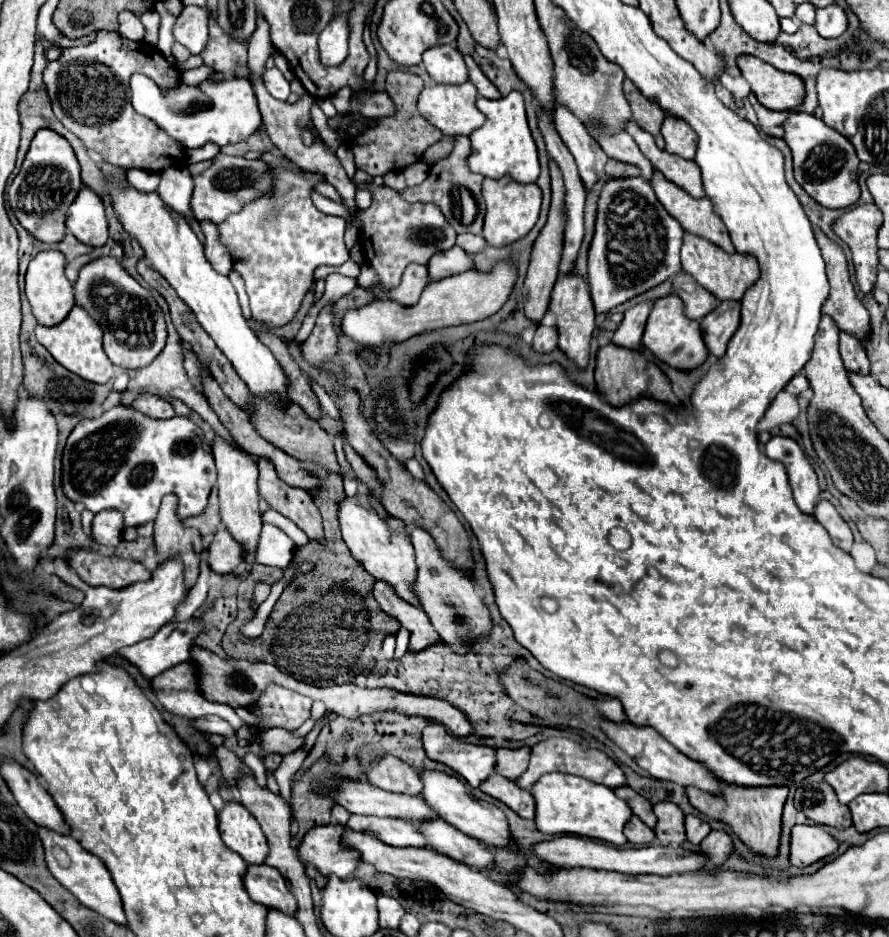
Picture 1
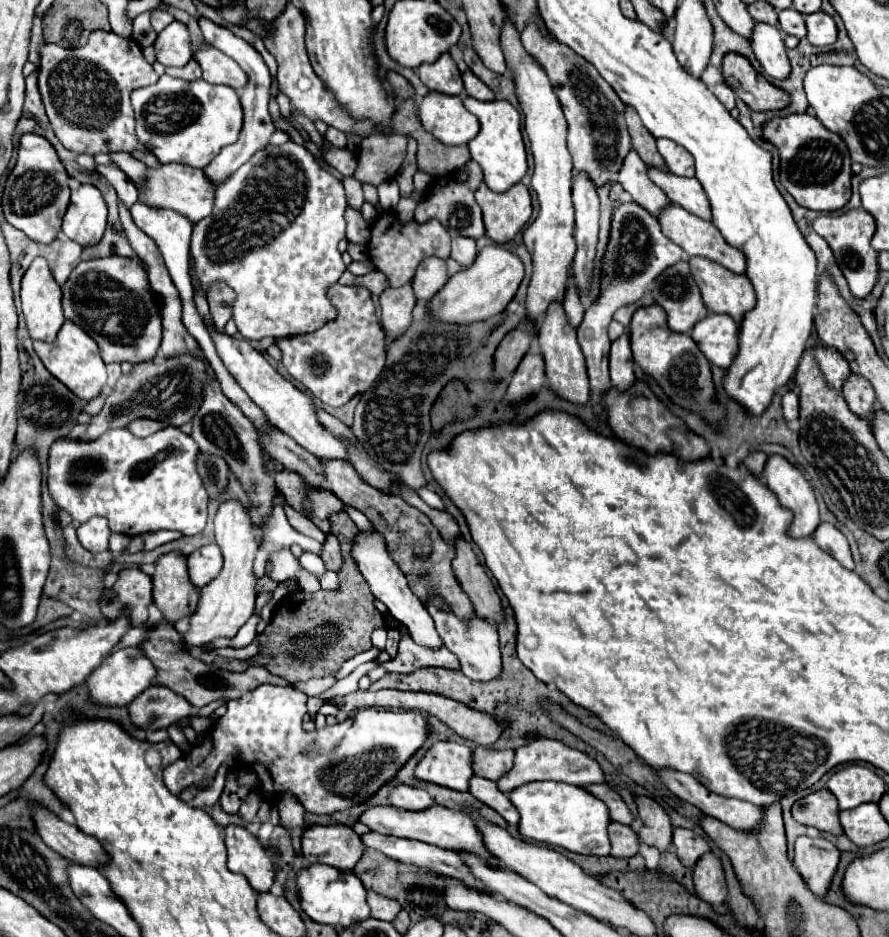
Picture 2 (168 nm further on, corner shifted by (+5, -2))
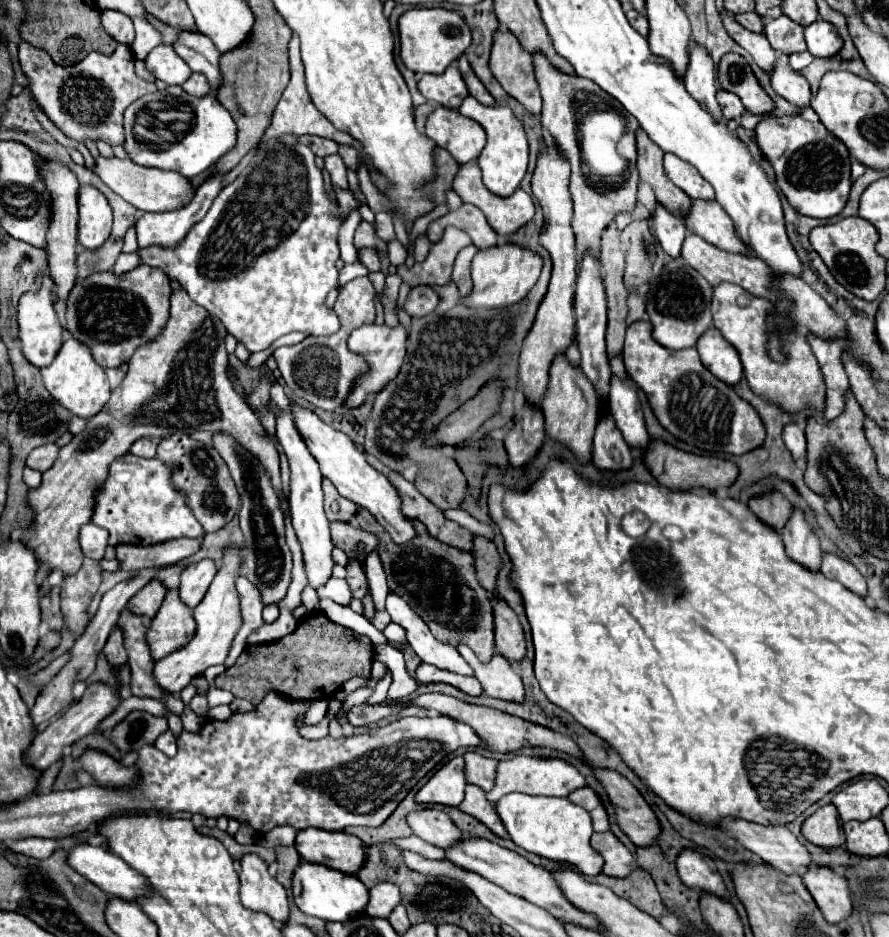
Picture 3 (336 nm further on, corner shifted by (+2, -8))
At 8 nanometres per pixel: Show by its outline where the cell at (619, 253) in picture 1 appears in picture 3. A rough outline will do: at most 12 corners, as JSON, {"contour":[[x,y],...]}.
{"contour":[[609,412],[597,422],[593,464],[609,472],[629,470],[633,452]]}

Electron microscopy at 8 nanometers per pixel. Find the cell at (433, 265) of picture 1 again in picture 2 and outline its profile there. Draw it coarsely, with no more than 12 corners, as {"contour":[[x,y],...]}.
{"contour":[[424,258],[414,274],[416,298],[428,300],[448,280],[446,262]]}

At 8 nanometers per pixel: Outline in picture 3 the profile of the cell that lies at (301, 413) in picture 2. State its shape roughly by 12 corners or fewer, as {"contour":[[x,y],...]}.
{"contour":[[293,404],[321,474],[395,544],[417,536],[399,492],[347,434]]}

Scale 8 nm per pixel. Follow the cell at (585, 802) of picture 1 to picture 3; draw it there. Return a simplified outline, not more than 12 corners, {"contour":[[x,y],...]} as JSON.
{"contour":[[507,794],[519,848],[597,876],[589,814],[567,798]]}

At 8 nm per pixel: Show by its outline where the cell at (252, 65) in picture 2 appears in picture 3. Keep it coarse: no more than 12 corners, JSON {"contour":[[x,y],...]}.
{"contour":[[225,176],[207,178],[185,208],[143,214],[139,246],[173,246],[205,216]]}

